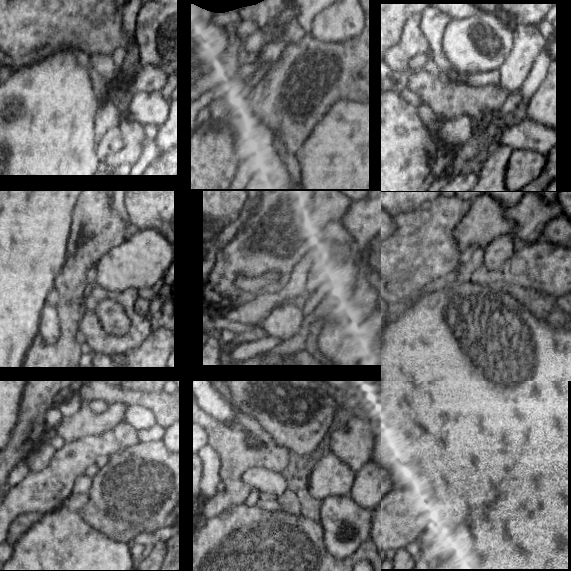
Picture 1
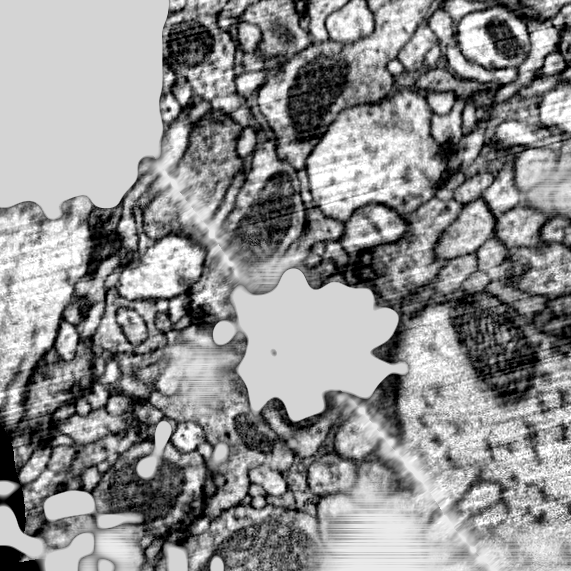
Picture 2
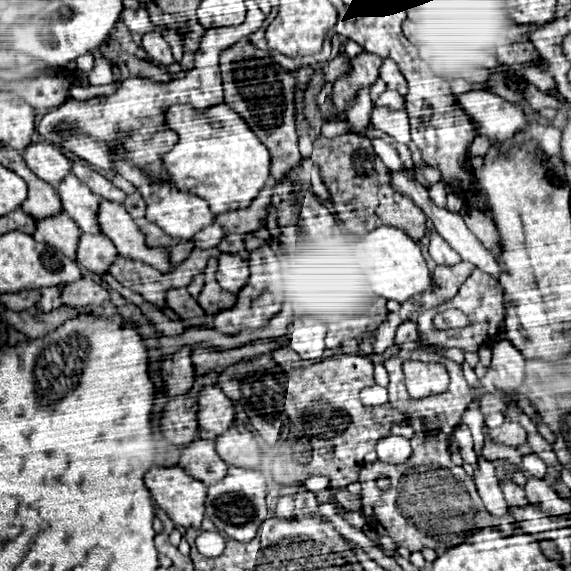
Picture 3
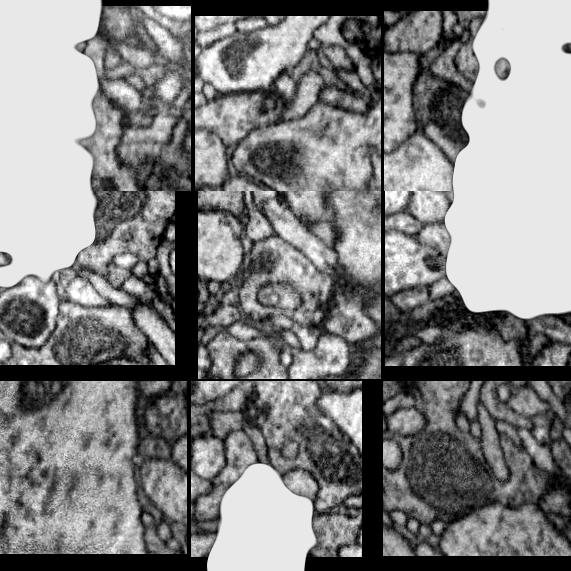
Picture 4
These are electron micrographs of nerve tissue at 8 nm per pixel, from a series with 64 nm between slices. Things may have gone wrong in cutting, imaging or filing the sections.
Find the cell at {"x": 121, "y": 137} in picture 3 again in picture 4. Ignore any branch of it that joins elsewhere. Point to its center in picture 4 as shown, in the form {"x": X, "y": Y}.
{"x": 322, "y": 162}

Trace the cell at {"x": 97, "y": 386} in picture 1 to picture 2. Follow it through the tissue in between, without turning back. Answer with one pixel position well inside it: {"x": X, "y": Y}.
{"x": 243, "y": 440}

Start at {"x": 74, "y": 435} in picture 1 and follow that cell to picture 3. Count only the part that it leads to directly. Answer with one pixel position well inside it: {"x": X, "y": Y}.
{"x": 512, "y": 434}

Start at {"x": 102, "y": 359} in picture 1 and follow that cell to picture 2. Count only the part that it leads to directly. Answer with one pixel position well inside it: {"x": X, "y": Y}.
{"x": 112, "y": 373}

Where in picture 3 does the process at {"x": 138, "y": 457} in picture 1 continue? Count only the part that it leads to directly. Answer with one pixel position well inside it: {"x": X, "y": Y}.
{"x": 434, "y": 508}

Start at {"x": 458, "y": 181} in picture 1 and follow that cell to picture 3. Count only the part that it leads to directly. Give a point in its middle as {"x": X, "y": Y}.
{"x": 99, "y": 186}

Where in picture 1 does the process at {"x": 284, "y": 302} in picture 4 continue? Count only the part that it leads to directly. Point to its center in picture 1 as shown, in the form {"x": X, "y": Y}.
{"x": 113, "y": 318}

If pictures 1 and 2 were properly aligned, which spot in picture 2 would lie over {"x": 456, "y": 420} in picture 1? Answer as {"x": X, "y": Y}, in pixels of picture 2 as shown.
{"x": 459, "y": 424}

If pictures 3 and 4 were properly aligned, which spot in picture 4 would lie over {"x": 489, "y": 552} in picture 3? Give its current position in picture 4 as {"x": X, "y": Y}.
{"x": 494, "y": 521}

